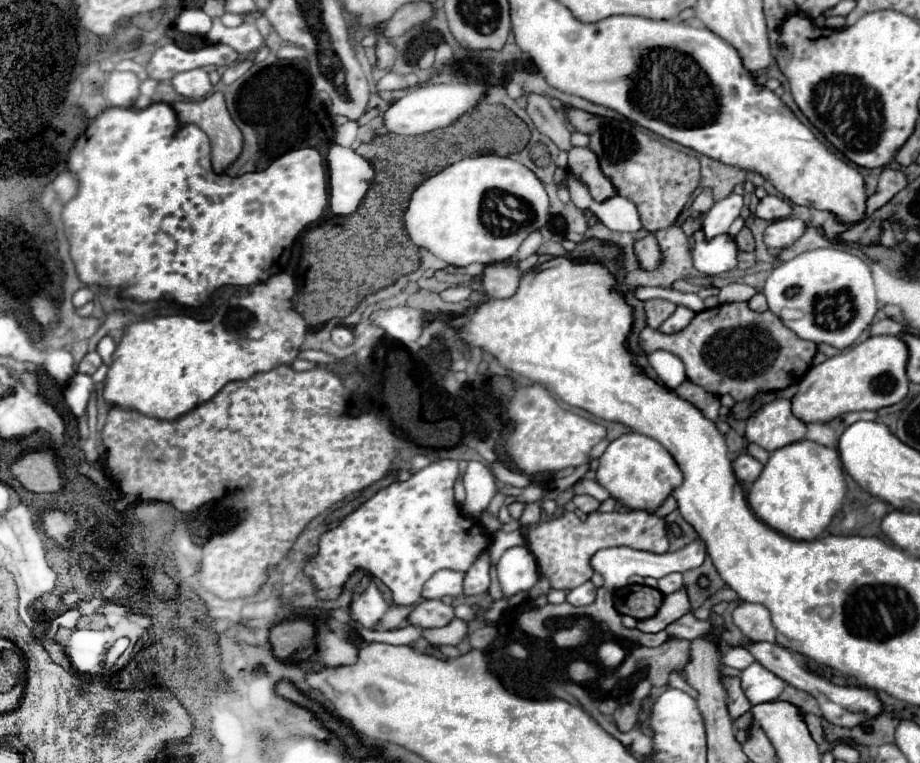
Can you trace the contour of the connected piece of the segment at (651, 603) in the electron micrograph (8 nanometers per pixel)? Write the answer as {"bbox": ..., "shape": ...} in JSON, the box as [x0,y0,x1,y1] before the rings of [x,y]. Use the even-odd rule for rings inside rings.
{"bbox":[614,585,662,619],"shape":[[[628,585],[624,589],[618,589],[614,599],[616,609],[622,615],[632,615],[636,619],[652,617],[662,605],[662,593],[644,585]]]}

